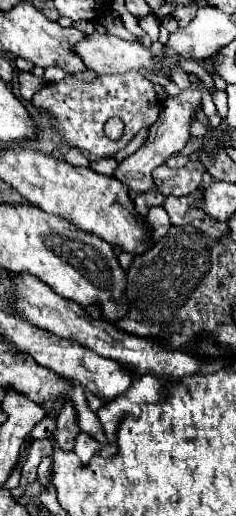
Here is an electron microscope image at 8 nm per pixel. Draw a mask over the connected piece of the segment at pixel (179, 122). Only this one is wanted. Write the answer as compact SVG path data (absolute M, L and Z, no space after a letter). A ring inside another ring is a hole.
M197 87L183 89L177 97L167 97L167 101L161 103L159 119L155 121L155 125L149 127L149 137L143 143L143 147L139 151L135 151L133 155L125 157L117 165L113 177L119 179L123 185L127 185L129 191L137 191L137 193L153 191L155 185L153 185L151 171L155 167L163 165L171 155L179 153L185 147L185 143L189 141L189 123L195 119L195 107L201 107L201 91Z

